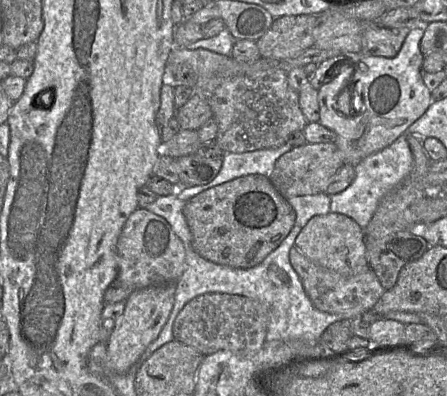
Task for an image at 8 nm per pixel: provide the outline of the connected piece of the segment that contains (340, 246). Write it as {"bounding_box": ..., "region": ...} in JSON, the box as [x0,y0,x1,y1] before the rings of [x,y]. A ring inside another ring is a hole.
{"bounding_box":[294,212,371,276],"region":[[[329,212],[316,215],[300,230],[294,247],[317,265],[344,276],[354,276],[371,269],[366,257],[363,229],[351,218]]]}

